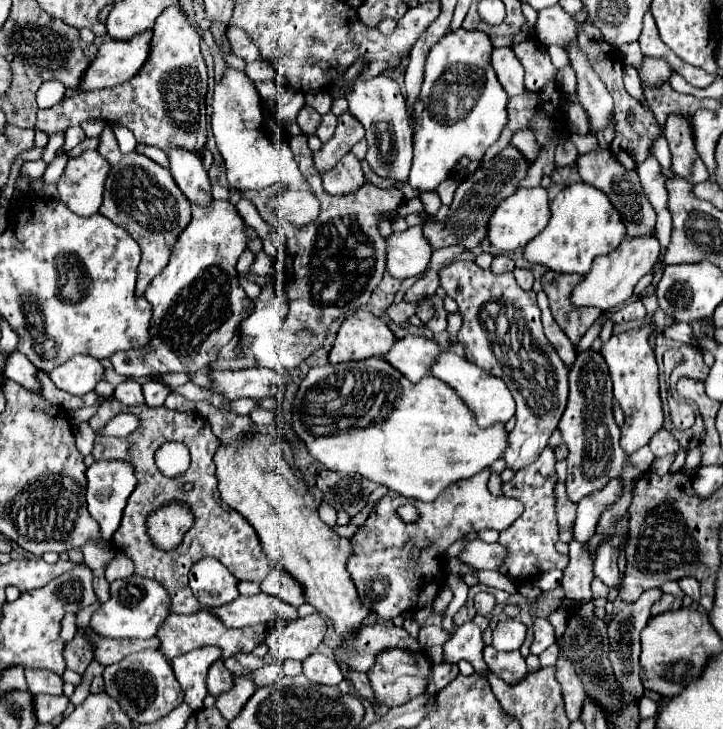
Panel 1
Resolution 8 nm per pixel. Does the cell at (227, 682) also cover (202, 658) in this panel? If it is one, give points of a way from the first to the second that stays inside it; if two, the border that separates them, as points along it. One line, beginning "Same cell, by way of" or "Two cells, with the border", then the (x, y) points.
Two cells, with the border (208, 694), (206, 676), (209, 667), (211, 667), (211, 665), (215, 661), (220, 660)

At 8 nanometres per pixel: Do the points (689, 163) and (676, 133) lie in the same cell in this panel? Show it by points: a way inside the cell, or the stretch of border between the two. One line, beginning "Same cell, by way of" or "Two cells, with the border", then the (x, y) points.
Same cell, by way of (687, 159), (673, 149)

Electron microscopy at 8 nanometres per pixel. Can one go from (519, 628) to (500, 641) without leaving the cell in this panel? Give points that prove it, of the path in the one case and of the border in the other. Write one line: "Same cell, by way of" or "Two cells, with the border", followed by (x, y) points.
Same cell, by way of (511, 642)

